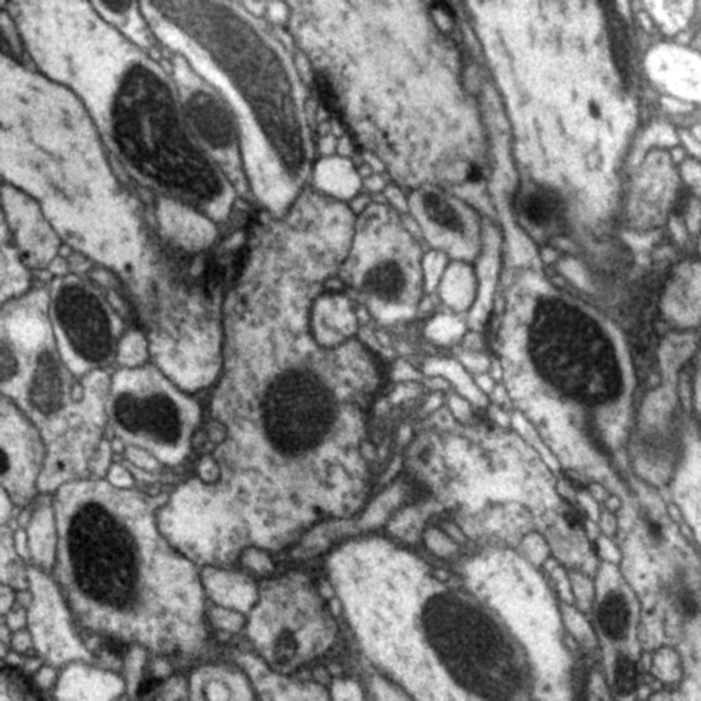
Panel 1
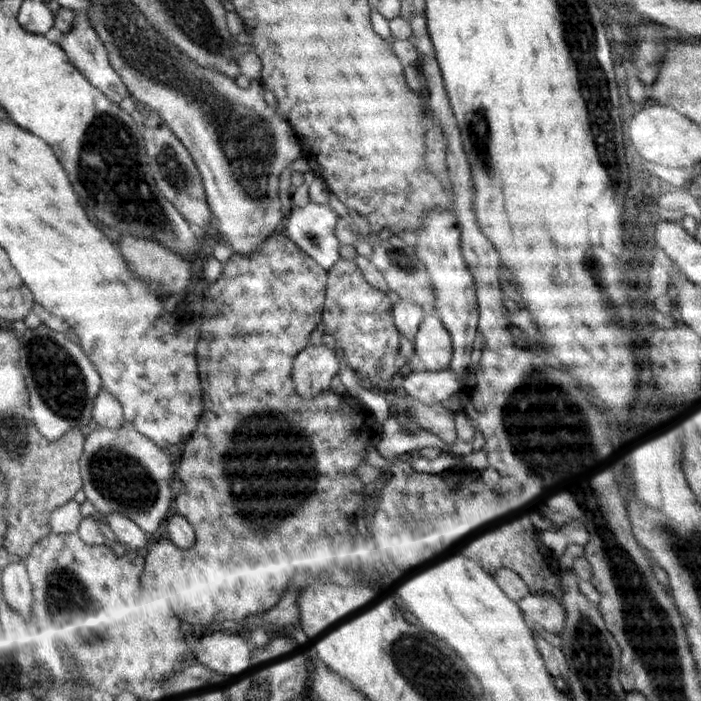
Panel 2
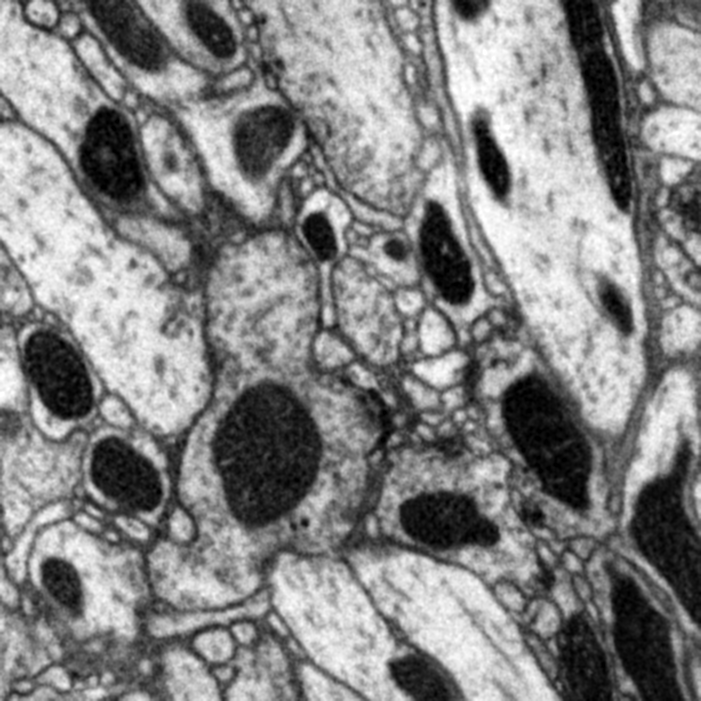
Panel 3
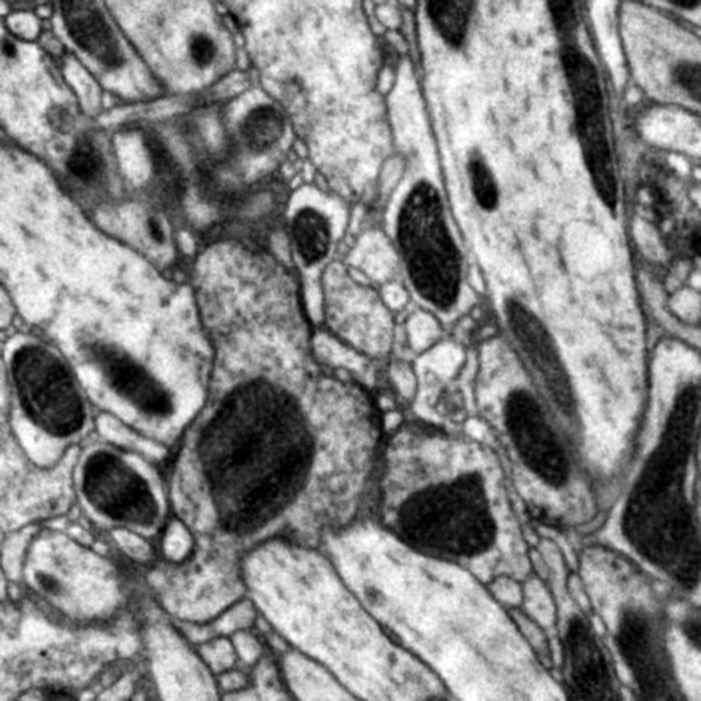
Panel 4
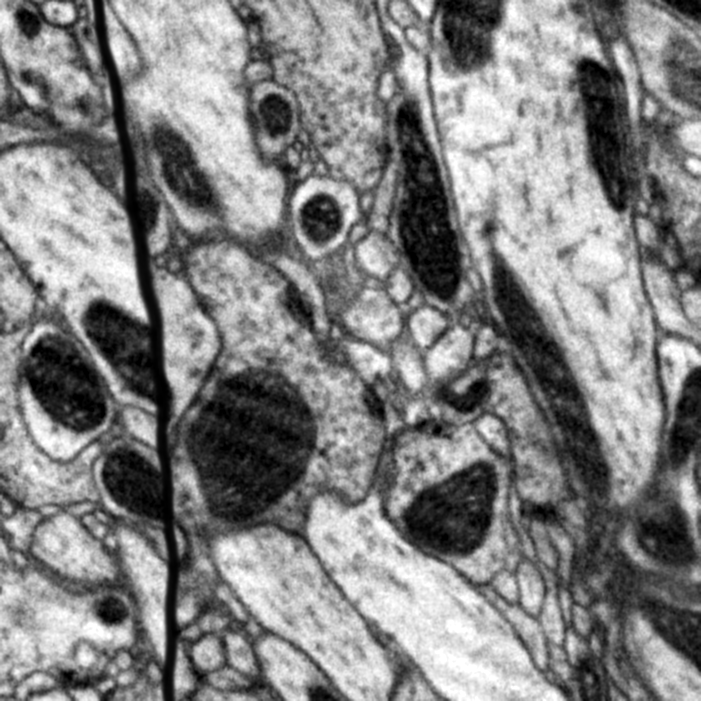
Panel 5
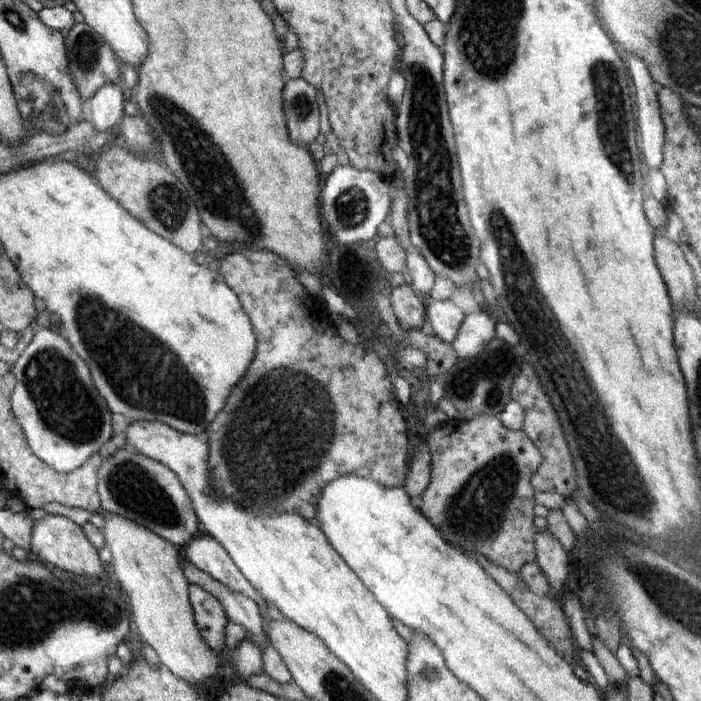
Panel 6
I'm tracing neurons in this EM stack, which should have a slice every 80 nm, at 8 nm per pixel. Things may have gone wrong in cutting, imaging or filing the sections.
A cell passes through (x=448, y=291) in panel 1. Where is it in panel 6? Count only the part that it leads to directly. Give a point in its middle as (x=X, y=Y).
(x=446, y=317)

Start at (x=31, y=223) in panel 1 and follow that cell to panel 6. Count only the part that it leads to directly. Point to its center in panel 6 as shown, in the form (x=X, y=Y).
(x=16, y=301)

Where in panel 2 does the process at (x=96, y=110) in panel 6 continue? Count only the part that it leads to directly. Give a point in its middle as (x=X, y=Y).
(x=83, y=46)

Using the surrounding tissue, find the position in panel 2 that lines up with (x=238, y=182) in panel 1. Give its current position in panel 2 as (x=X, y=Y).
(x=213, y=237)

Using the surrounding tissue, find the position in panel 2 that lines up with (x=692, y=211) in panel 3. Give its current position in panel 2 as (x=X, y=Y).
(x=691, y=223)

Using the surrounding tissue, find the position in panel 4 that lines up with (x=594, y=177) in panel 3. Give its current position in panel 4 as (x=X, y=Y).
(x=579, y=172)

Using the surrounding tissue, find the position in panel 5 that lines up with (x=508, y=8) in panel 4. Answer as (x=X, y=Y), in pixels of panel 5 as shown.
(x=523, y=11)

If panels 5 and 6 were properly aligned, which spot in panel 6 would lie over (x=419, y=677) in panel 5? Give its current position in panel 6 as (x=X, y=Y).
(x=447, y=673)

